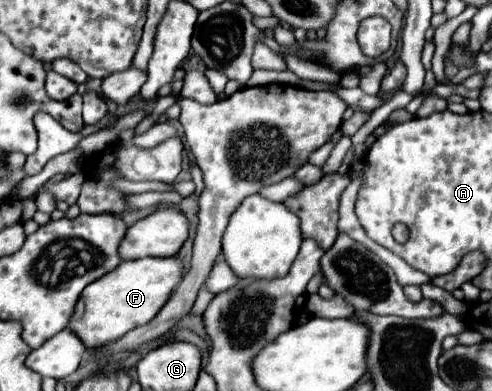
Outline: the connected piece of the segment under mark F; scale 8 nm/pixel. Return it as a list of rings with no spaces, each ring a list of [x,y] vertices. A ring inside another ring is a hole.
[[[177,256],[121,262],[113,272],[101,276],[83,290],[83,296],[79,298],[75,314],[67,328],[71,328],[87,348],[97,348],[105,342],[117,340],[129,330],[151,322],[181,280],[183,262]]]

